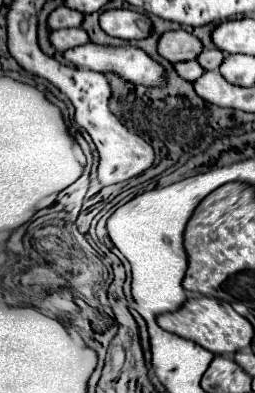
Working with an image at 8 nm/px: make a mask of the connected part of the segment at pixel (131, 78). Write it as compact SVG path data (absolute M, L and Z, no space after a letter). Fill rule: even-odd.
M88 43L88 45L80 45L74 49L64 51L64 57L74 63L76 67L84 67L90 71L98 71L98 73L114 73L120 79L128 81L128 83L138 83L142 87L164 87L166 85L166 69L152 59L146 51L132 47L132 45L122 45L122 47L108 47L108 45L96 45L96 43Z

